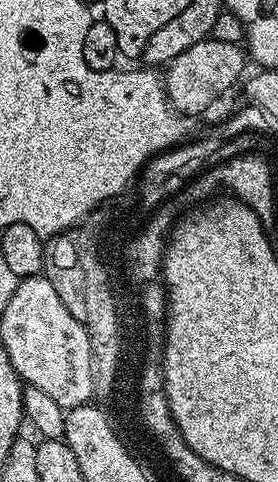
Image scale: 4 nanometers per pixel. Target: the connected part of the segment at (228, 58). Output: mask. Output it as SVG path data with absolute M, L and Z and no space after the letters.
M214 39L195 43L187 51L168 63L163 73L165 92L174 110L184 113L186 117L196 118L196 113L209 109L237 80L245 69L247 53L235 42L219 42Z

